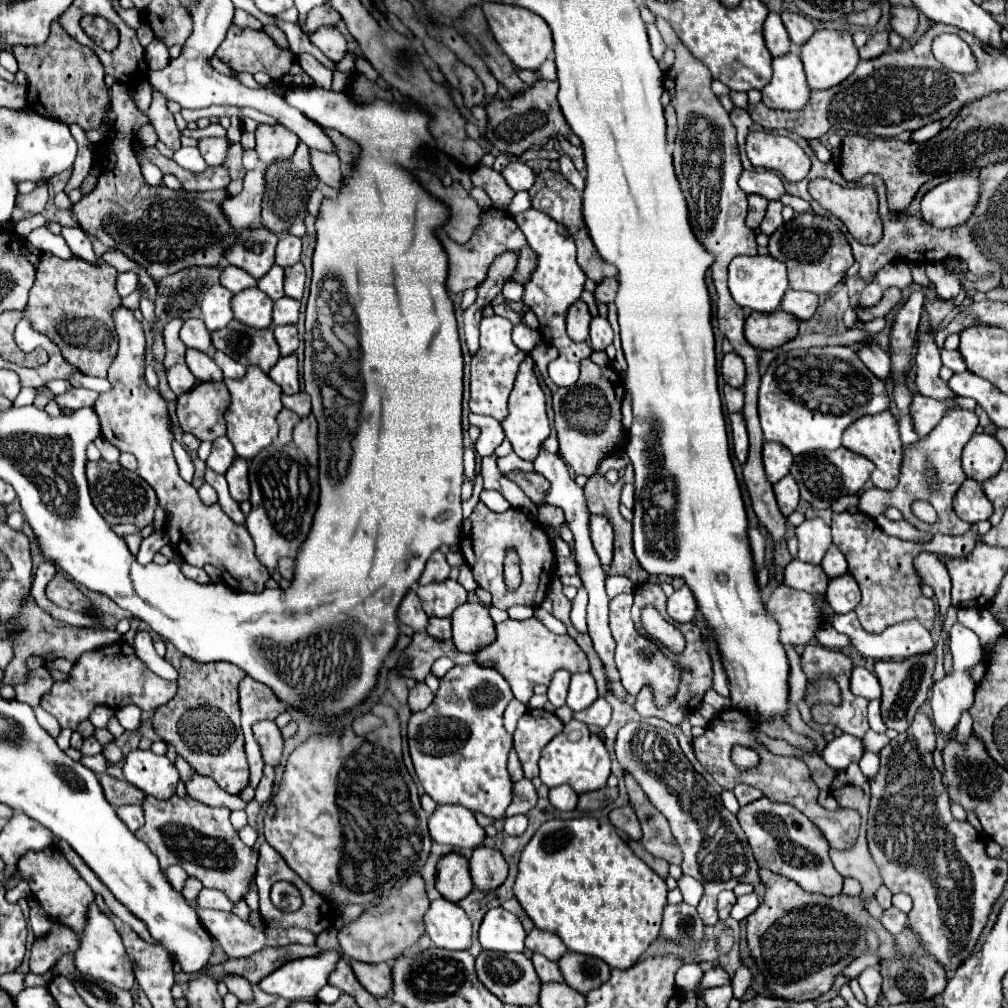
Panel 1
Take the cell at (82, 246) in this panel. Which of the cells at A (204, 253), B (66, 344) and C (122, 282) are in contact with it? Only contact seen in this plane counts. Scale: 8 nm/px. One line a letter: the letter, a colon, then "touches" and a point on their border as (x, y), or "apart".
A: touches (83, 229)
B: touches (87, 261)
C: apart

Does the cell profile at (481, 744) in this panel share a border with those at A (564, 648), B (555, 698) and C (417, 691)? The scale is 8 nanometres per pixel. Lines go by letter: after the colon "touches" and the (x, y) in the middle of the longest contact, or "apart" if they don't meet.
A: touches (505, 680)
B: apart
C: touches (426, 706)

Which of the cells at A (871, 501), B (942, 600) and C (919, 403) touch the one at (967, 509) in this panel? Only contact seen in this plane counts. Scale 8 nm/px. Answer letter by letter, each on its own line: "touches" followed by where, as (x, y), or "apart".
A: touches (953, 507)
B: apart
C: apart

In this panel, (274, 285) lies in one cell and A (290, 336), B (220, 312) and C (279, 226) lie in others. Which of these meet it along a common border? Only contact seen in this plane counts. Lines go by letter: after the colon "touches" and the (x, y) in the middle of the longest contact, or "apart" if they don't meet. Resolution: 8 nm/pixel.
A: apart
B: apart
C: apart

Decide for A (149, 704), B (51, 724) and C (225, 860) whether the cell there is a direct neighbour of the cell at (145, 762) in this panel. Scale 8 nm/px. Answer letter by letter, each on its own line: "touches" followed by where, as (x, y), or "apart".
A: apart
B: apart
C: touches (160, 798)

